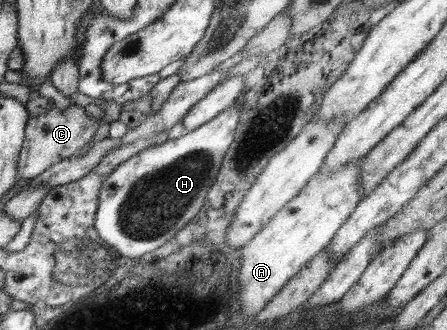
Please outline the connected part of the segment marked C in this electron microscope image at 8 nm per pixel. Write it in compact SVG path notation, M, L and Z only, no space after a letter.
M113 100L107 101L103 114L95 118L89 113L88 108L83 108L72 102L63 113L53 105L53 108L45 111L44 114L29 117L25 129L25 142L22 144L17 160L18 180L20 178L35 178L39 174L43 174L53 164L58 164L65 158L71 158L95 136L100 124L99 120L105 120L108 123L116 121L119 118L121 107L122 105L113 102Z

